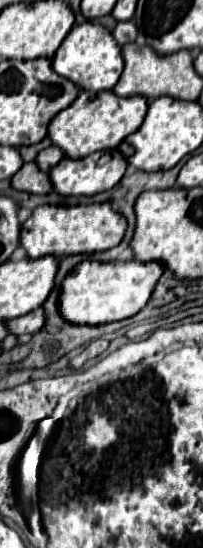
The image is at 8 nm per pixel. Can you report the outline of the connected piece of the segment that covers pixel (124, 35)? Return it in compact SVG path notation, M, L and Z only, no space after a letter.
M124 21L124 23L118 23L116 29L112 31L114 39L120 43L120 45L126 45L126 43L132 43L136 41L138 37L138 31L136 31L136 23L132 21Z

